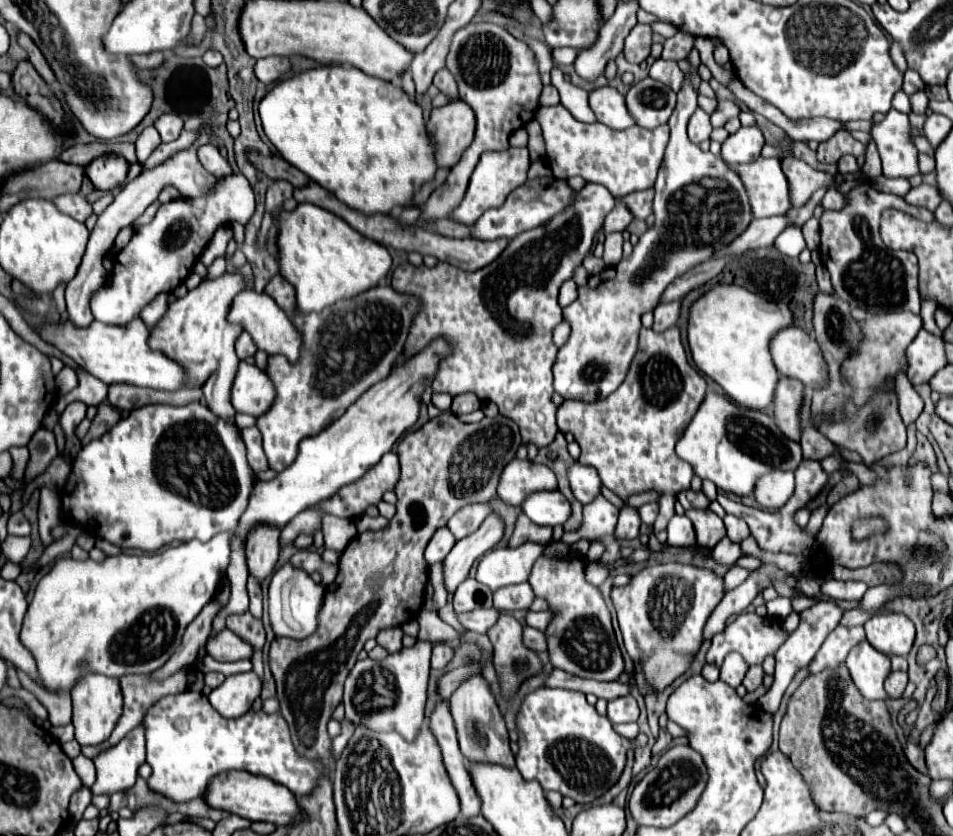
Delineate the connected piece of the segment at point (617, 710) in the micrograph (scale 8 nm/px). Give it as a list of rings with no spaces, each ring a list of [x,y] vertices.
[[[620,696],[608,702],[608,720],[612,724],[624,724],[624,722],[636,722],[638,720],[638,704],[632,696]]]

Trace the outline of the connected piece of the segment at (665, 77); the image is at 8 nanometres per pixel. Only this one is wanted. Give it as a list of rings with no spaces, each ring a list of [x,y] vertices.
[[[662,58],[652,64],[650,78],[668,84],[674,92],[678,92],[680,90],[680,84],[682,84],[682,72],[680,72],[678,64],[672,62],[672,60],[662,60]]]

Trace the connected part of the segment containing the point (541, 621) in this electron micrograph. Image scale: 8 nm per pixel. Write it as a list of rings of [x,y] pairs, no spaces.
[[[526,612],[526,624],[534,626],[538,630],[544,630],[548,626],[550,618],[552,618],[550,612]]]

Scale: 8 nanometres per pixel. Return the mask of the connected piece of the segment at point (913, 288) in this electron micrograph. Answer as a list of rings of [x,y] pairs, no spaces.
[[[870,184],[856,186],[848,196],[848,206],[840,212],[824,212],[820,218],[820,252],[826,270],[832,276],[832,286],[838,298],[846,300],[852,308],[862,308],[870,314],[886,314],[908,310],[920,314],[918,292],[918,260],[912,252],[890,250],[880,238],[880,216],[884,210],[894,208],[922,222],[932,222],[934,214],[926,208],[910,206],[904,198],[874,190]]]

